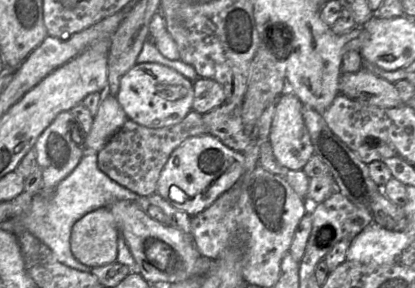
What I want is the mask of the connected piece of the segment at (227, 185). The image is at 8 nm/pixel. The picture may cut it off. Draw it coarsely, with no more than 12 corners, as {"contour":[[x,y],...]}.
{"contour":[[211,134],[184,140],[156,193],[195,216],[244,176]]}

